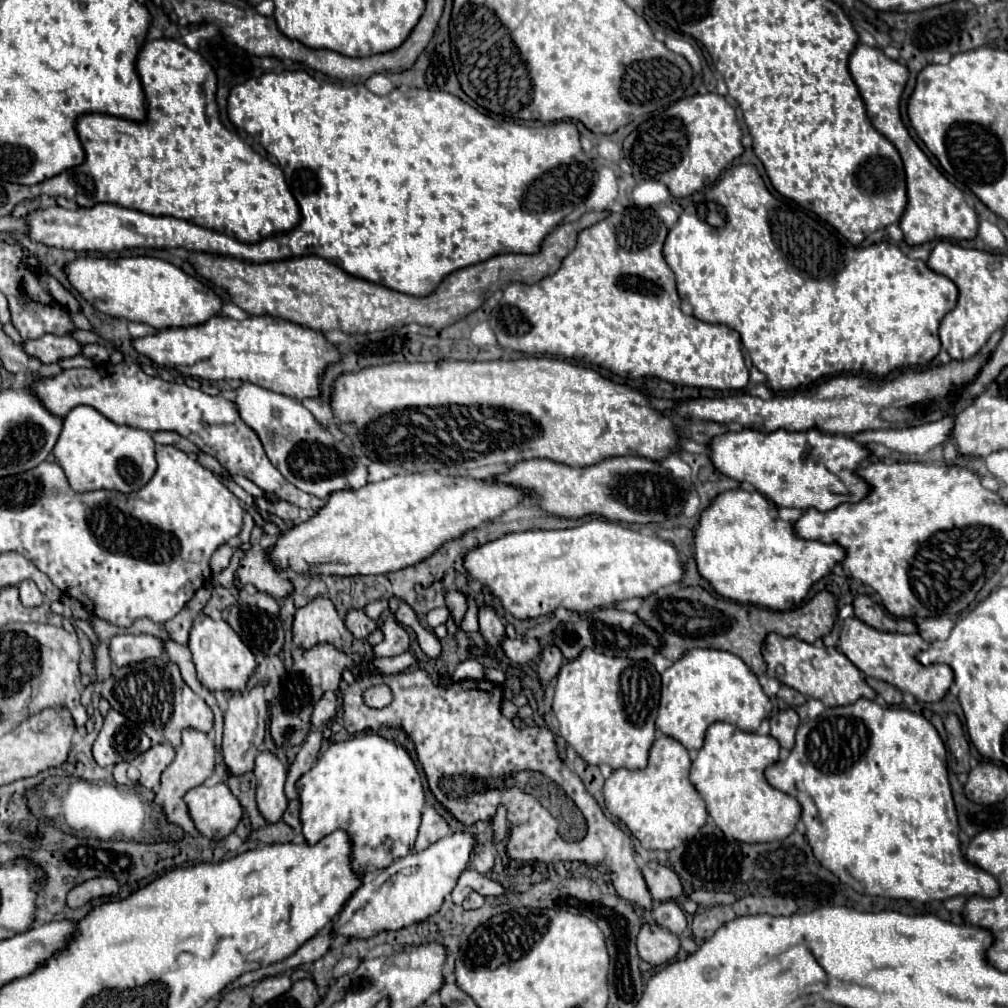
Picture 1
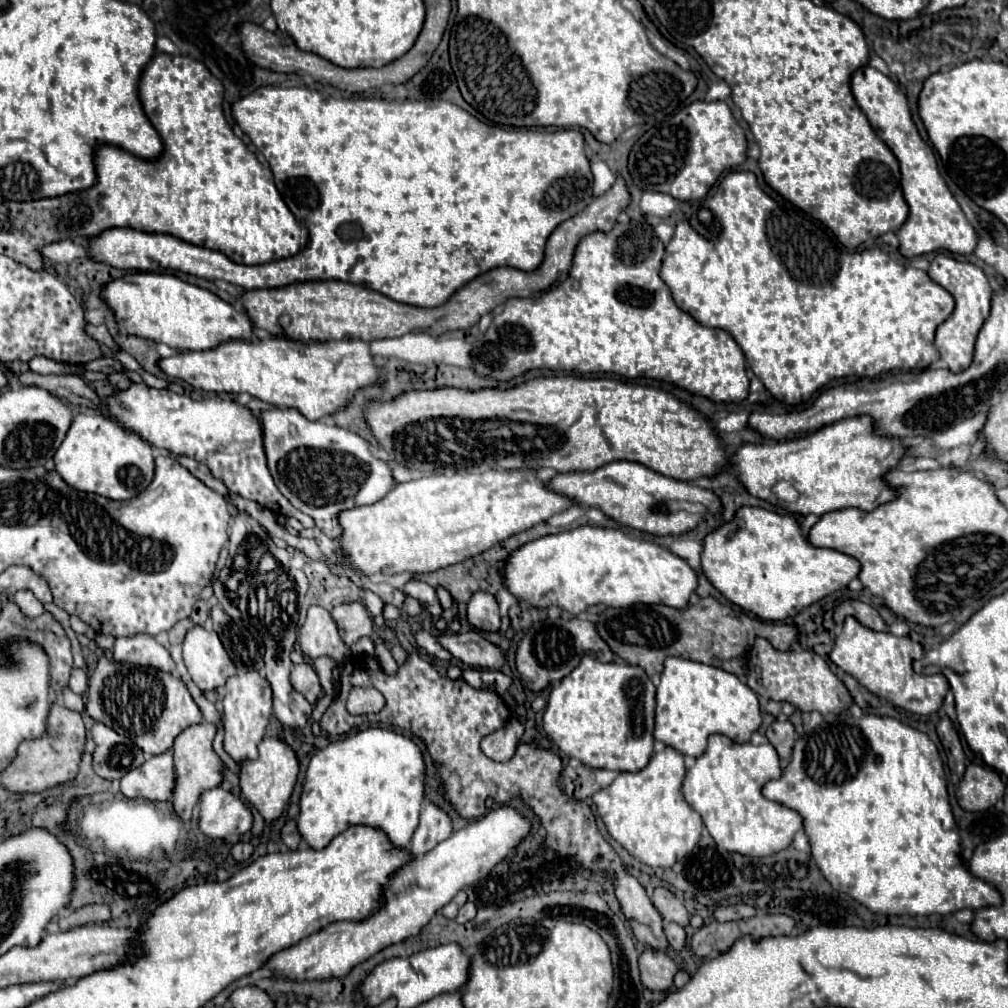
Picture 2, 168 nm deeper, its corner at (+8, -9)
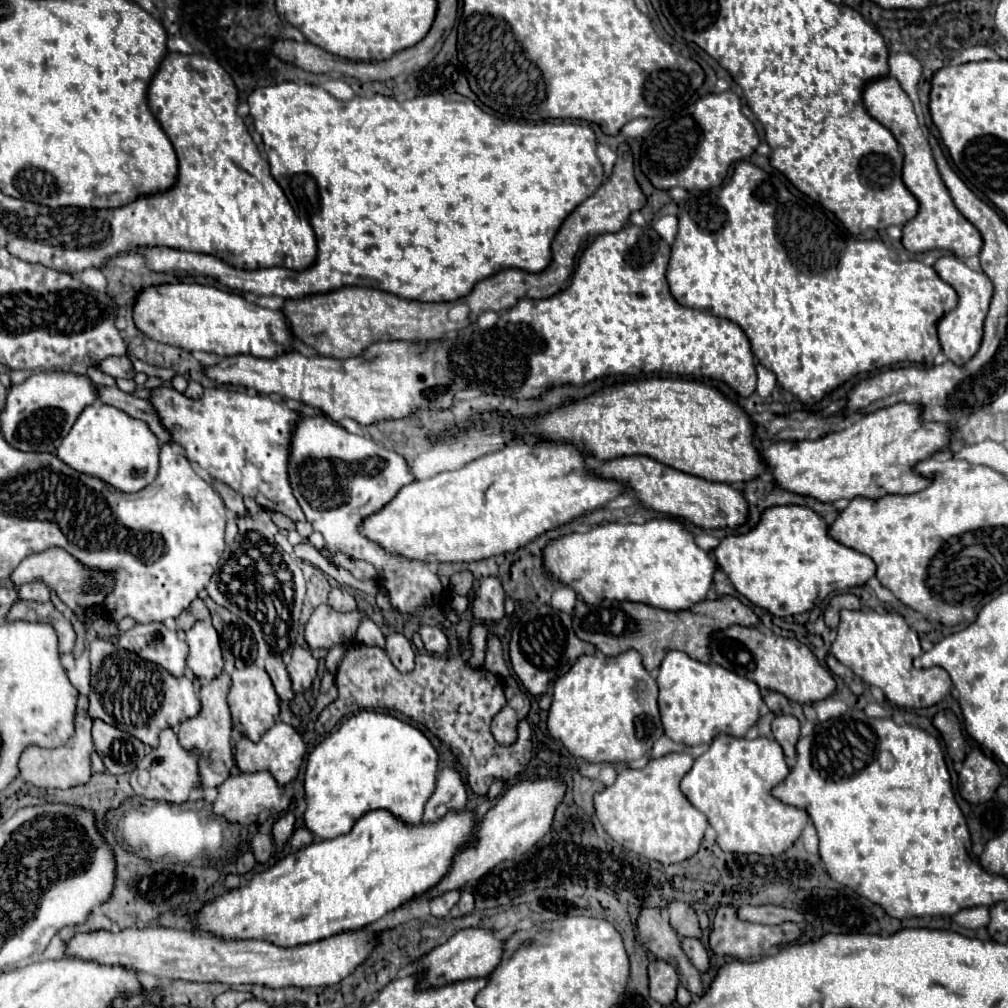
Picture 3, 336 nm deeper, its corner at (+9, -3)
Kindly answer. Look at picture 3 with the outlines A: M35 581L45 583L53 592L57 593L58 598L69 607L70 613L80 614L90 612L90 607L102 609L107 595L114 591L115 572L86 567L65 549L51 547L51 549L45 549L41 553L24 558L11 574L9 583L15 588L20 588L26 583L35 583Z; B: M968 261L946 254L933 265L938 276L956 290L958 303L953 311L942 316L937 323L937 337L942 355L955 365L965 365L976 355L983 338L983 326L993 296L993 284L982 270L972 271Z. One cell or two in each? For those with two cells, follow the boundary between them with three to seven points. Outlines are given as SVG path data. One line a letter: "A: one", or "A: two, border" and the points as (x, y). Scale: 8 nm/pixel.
A: one
B: one

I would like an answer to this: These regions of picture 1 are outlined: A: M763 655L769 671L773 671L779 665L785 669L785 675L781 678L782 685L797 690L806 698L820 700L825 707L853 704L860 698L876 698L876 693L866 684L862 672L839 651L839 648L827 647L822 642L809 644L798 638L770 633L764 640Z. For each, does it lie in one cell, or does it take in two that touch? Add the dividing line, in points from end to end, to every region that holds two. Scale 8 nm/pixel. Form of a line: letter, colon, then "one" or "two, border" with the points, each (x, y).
A: one

